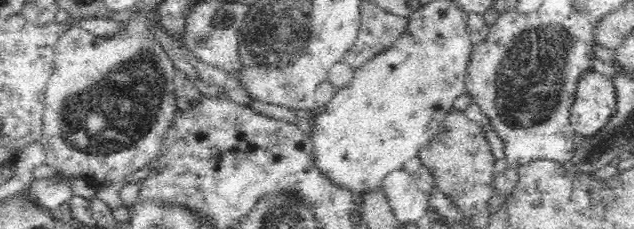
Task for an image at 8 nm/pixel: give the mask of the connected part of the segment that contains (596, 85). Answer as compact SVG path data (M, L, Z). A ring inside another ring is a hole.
M599 72L586 73L571 110L573 127L585 138L593 138L609 127L618 114L615 81Z

